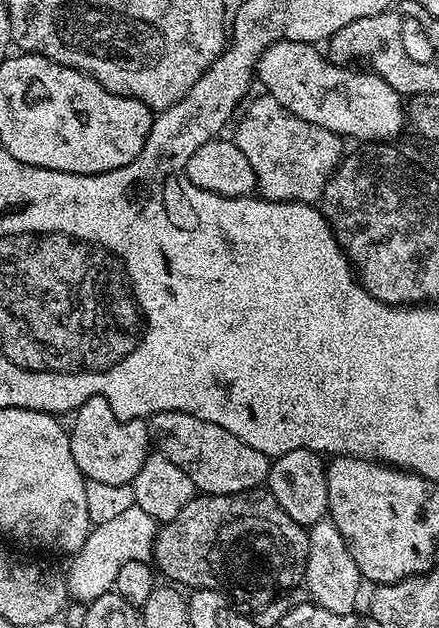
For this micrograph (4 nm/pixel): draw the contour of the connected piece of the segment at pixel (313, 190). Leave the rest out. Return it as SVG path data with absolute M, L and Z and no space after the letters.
M263 94L262 98L255 101L250 107L250 112L243 117L238 123L238 132L232 135L233 142L237 143L240 153L244 153L244 157L248 157L248 165L252 165L252 173L256 173L256 191L261 198L269 199L271 203L308 203L311 205L317 204L322 197L322 190L325 189L326 183L330 180L331 175L338 169L338 164L342 162L344 157L336 157L336 153L332 151L332 147L326 147L326 137L322 137L322 128L316 133L312 131L300 131L300 129L306 129L302 125L300 117L293 115L288 117L288 113L280 113L282 106L273 99L269 94Z

